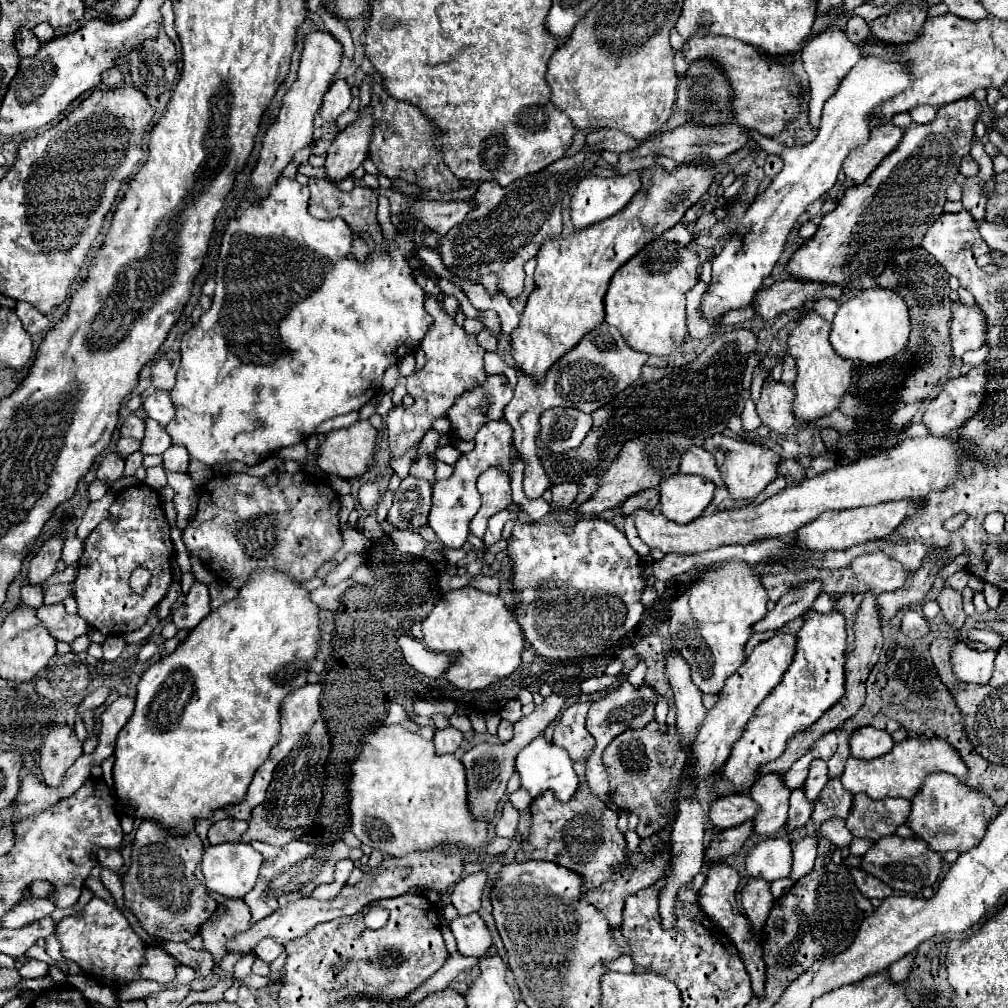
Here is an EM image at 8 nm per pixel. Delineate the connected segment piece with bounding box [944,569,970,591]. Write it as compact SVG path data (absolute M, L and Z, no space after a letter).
M962 569L962 571L958 571L958 573L954 573L950 579L946 579L946 583L944 585L948 585L948 587L952 587L952 589L958 589L958 591L962 591L966 585L968 585L968 571L966 569Z

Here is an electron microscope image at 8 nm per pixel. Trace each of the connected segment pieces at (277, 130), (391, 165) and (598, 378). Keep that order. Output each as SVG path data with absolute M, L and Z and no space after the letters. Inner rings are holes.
M312 31L304 39L304 49L300 57L300 67L298 67L298 77L288 89L288 93L282 99L282 109L276 117L276 121L270 125L270 129L264 135L264 145L260 151L260 159L252 171L250 177L250 187L264 197L276 179L280 177L282 169L292 161L294 153L306 145L312 145L312 131L314 131L314 115L320 109L322 95L328 91L332 77L340 69L342 61L342 43L328 31Z
M374 75L370 105L374 115L374 137L370 143L370 159L374 161L378 173L386 175L388 179L404 179L406 183L414 183L422 189L450 191L460 187L460 181L442 161L442 153L436 147L432 147L434 125L430 125L430 121L420 113L418 107L392 99L384 91L384 83L380 81L378 75Z
M608 323L598 325L590 333L586 333L578 345L574 345L568 353L564 353L554 365L548 369L544 381L534 381L530 375L520 375L518 385L514 387L514 397L504 409L504 419L514 429L514 445L520 451L520 457L526 463L524 471L524 493L528 499L538 499L550 487L550 479L546 477L540 459L536 455L536 435L540 431L540 415L550 407L574 407L584 413L592 413L606 405L612 397L624 391L632 381L640 377L640 369L644 367L648 355L634 351L620 335L620 331L608 327Z

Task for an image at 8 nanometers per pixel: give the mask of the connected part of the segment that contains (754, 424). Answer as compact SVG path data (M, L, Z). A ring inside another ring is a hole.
M752 399L746 401L746 407L744 407L744 411L742 411L742 427L744 427L744 429L750 429L750 431L760 427L760 419L758 419L758 415L756 415L756 411L754 411Z

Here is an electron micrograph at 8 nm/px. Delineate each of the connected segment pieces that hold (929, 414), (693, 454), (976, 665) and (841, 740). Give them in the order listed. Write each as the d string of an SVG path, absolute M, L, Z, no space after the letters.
M986 363L970 369L966 375L962 377L956 377L952 381L948 381L940 391L938 395L930 401L926 413L924 413L924 425L930 429L932 435L936 437L946 437L950 431L956 431L958 427L964 425L964 421L968 417L972 417L978 409L980 409L980 403L984 401L986 397L986 383L988 383L988 377L986 377Z
M694 443L692 447L688 447L688 449L680 455L680 473L702 475L702 477L710 479L712 483L716 483L718 487L724 485L718 469L716 469L714 457L712 457L704 447L700 447L700 443Z
M956 635L956 639L958 643L952 647L950 653L954 675L964 683L978 683L978 685L988 683L994 671L996 651L989 649L980 655L977 650L966 645L962 635Z
M842 729L842 731L838 733L838 751L836 751L834 757L828 761L828 775L830 775L830 779L840 777L840 775L844 773L846 759L850 757L848 739L850 739L850 731L848 731L848 729Z

